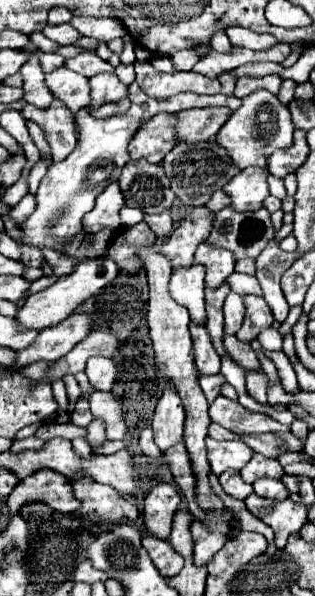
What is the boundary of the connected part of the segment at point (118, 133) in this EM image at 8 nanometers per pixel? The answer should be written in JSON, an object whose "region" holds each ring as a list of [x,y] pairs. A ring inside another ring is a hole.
{"region":[[[131,83],[129,85],[129,101],[131,107],[123,113],[123,115],[113,115],[113,117],[105,117],[105,119],[97,119],[93,117],[87,109],[81,109],[79,113],[75,113],[75,123],[77,123],[77,133],[79,133],[79,141],[75,151],[63,159],[61,163],[53,163],[47,171],[47,175],[41,179],[39,191],[35,195],[37,199],[37,209],[35,213],[21,225],[23,231],[23,243],[27,245],[45,245],[49,249],[61,251],[59,243],[71,239],[75,233],[81,231],[81,219],[87,211],[93,209],[95,197],[113,181],[119,179],[123,165],[131,159],[127,145],[131,143],[135,131],[139,131],[139,127],[143,123],[147,123],[147,119],[151,119],[157,113],[179,113],[183,109],[191,109],[191,107],[213,107],[213,105],[227,105],[229,109],[237,109],[241,105],[241,101],[237,97],[227,97],[223,93],[217,95],[197,95],[197,93],[179,93],[173,95],[169,99],[151,99],[149,95],[145,95],[145,91],[137,85]],[[95,167],[105,167],[109,171],[109,179],[99,183],[99,185],[91,185],[89,183],[89,173]]]}

